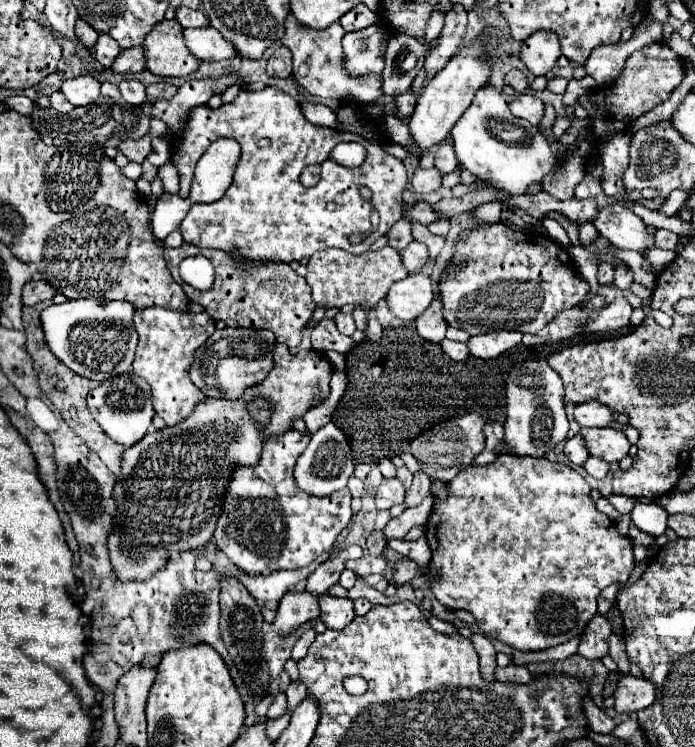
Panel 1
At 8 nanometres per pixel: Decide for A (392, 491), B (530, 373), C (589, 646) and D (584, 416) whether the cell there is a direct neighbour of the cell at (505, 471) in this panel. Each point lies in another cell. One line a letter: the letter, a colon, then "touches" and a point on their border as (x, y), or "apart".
A: apart
B: touches (521, 456)
C: touches (587, 624)
D: apart

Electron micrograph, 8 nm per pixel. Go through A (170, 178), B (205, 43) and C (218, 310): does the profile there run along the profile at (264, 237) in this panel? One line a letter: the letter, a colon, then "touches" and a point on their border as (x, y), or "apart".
A: touches (178, 174)
B: apart
C: touches (232, 257)

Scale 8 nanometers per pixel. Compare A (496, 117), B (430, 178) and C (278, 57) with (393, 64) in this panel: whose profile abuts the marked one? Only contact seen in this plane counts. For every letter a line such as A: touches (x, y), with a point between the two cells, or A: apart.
A: apart
B: apart
C: apart

